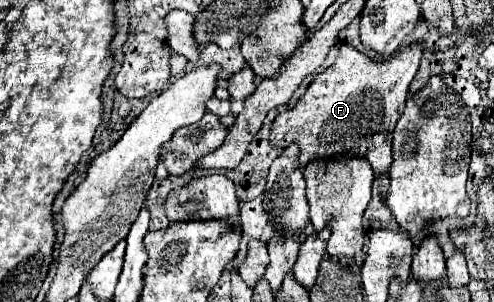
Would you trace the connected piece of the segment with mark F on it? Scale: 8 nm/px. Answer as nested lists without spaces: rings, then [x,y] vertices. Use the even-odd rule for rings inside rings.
[[[417,43],[411,47],[403,47],[391,59],[371,61],[369,57],[359,53],[355,47],[343,45],[339,49],[339,57],[335,59],[335,63],[331,67],[327,67],[325,71],[321,71],[319,75],[315,75],[313,83],[309,85],[305,95],[297,101],[297,105],[275,117],[275,121],[271,125],[271,133],[269,133],[271,145],[285,149],[289,143],[297,143],[301,149],[301,153],[299,153],[301,169],[309,161],[321,159],[321,157],[325,157],[325,159],[363,157],[371,163],[375,175],[387,173],[389,165],[391,165],[391,133],[393,133],[393,127],[405,109],[409,83],[413,81],[417,69],[419,69],[421,51],[423,51],[423,45]]]

